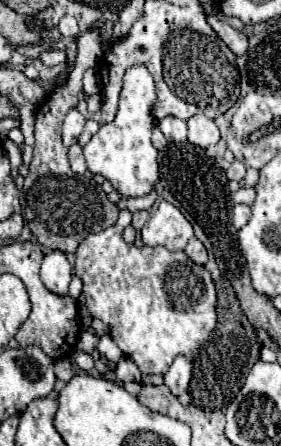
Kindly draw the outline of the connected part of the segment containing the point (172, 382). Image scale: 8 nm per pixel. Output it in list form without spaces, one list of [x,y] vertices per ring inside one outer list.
[[[176,357],[168,373],[164,375],[164,385],[170,389],[174,397],[178,397],[188,389],[190,377],[192,377],[192,363],[186,357]]]

